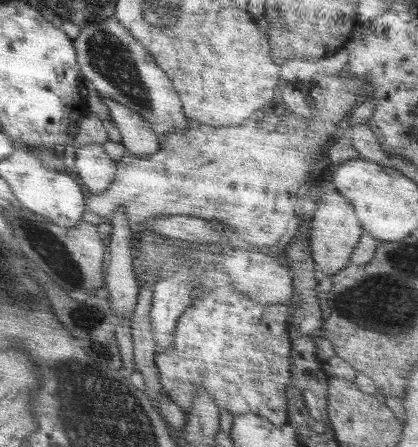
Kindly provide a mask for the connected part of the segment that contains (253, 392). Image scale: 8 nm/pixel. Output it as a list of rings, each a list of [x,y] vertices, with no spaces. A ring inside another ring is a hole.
[[[204,266],[202,274],[201,288],[206,288],[208,292],[199,293],[194,302],[184,310],[184,314],[180,314],[176,330],[172,332],[174,348],[162,350],[157,346],[154,353],[163,394],[181,406],[188,416],[194,403],[194,391],[198,387],[204,387],[212,401],[222,410],[228,410],[232,416],[254,413],[267,418],[276,426],[284,426],[288,417],[286,388],[291,382],[291,339],[288,328],[293,319],[293,305],[254,304],[250,298],[240,294],[232,284],[226,282],[228,276],[220,266]]]

